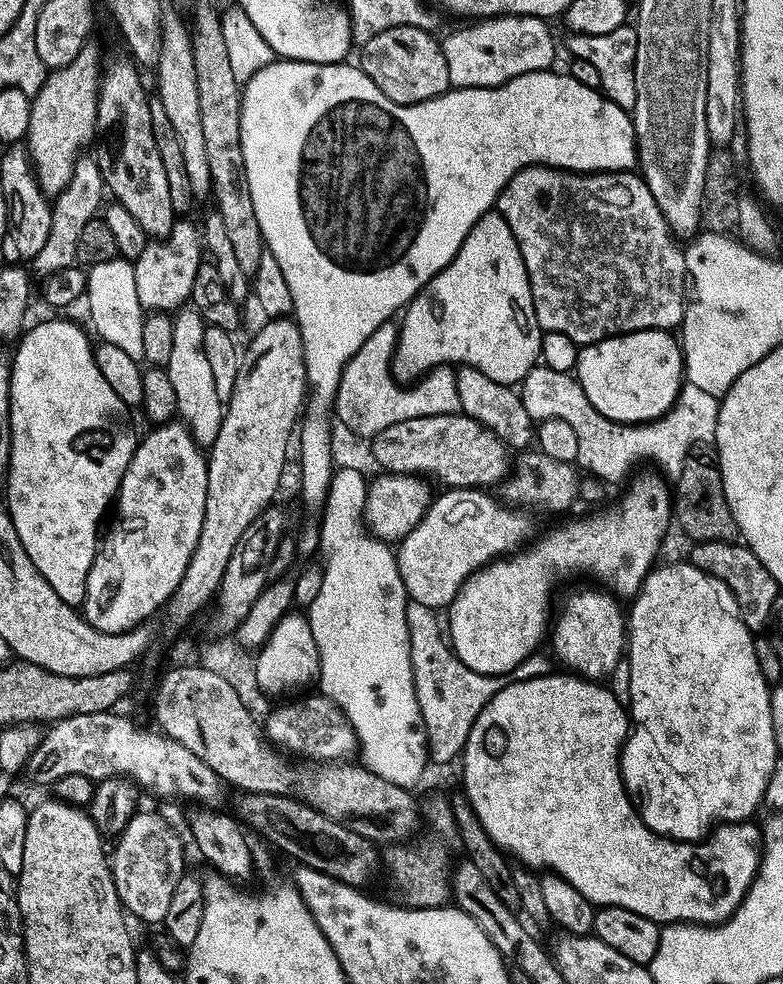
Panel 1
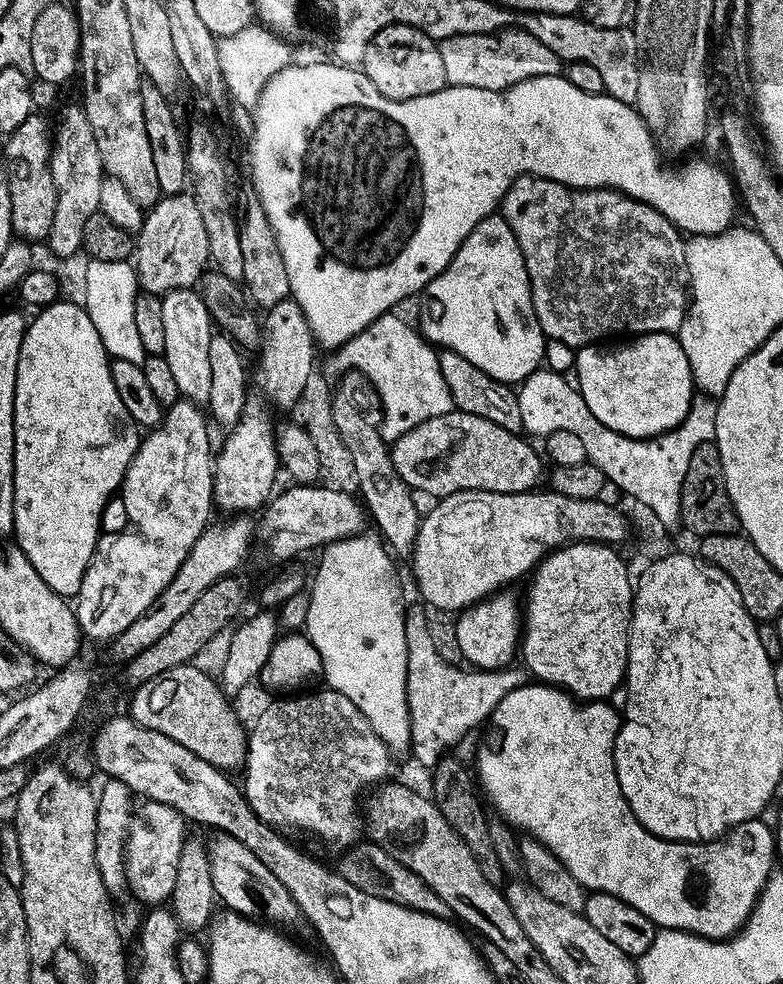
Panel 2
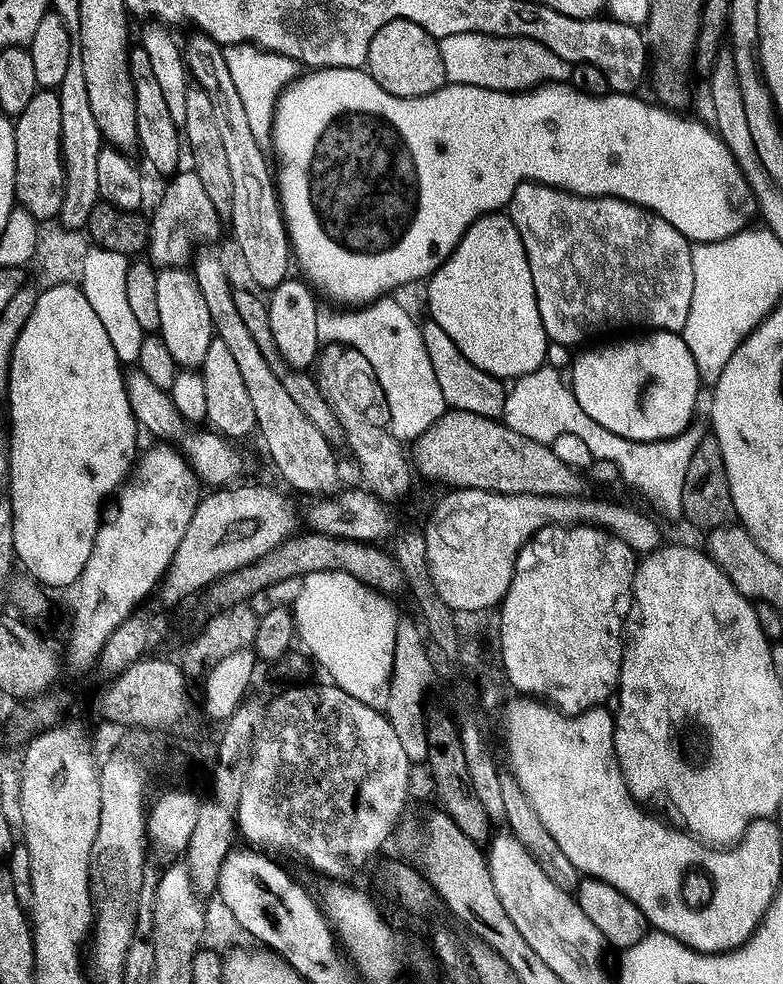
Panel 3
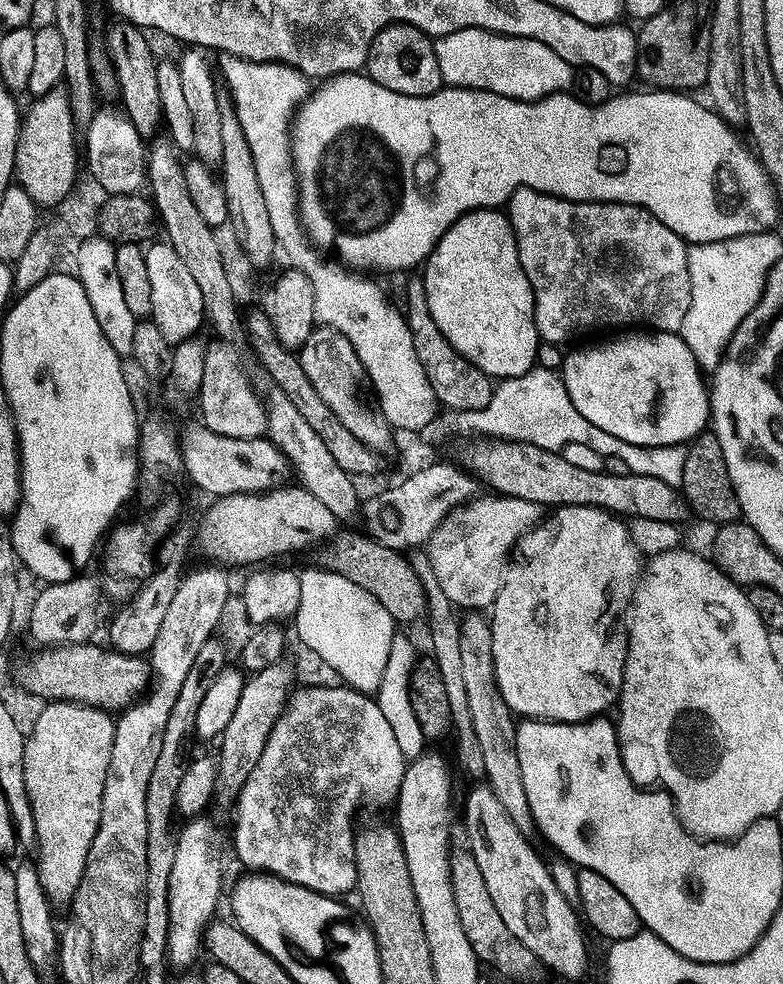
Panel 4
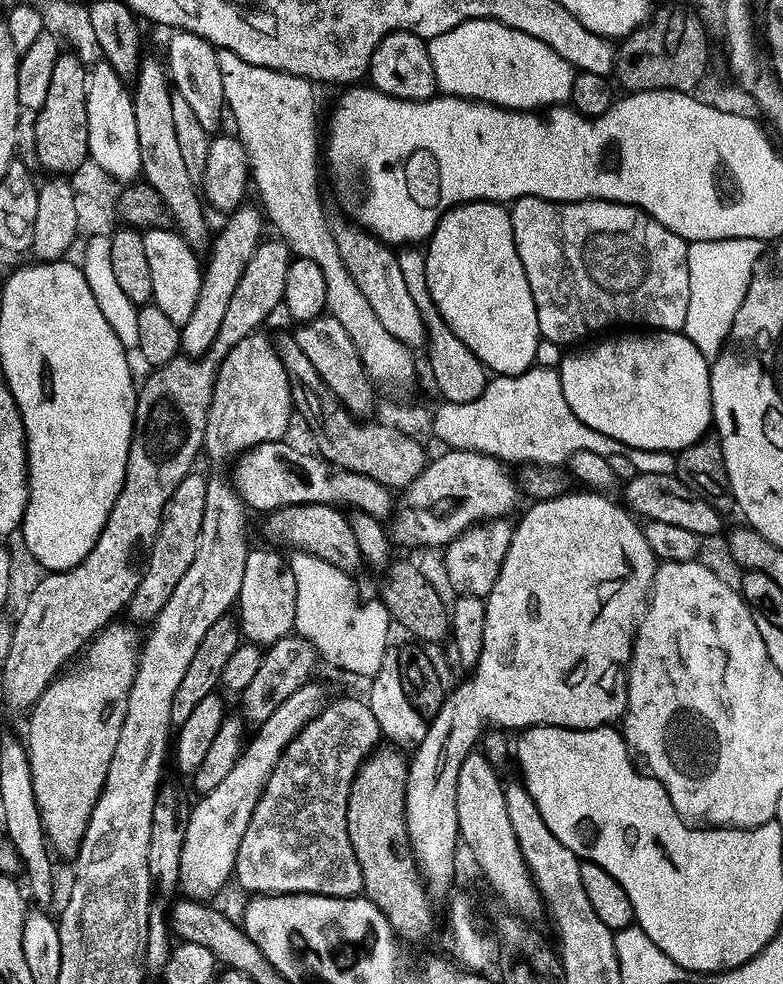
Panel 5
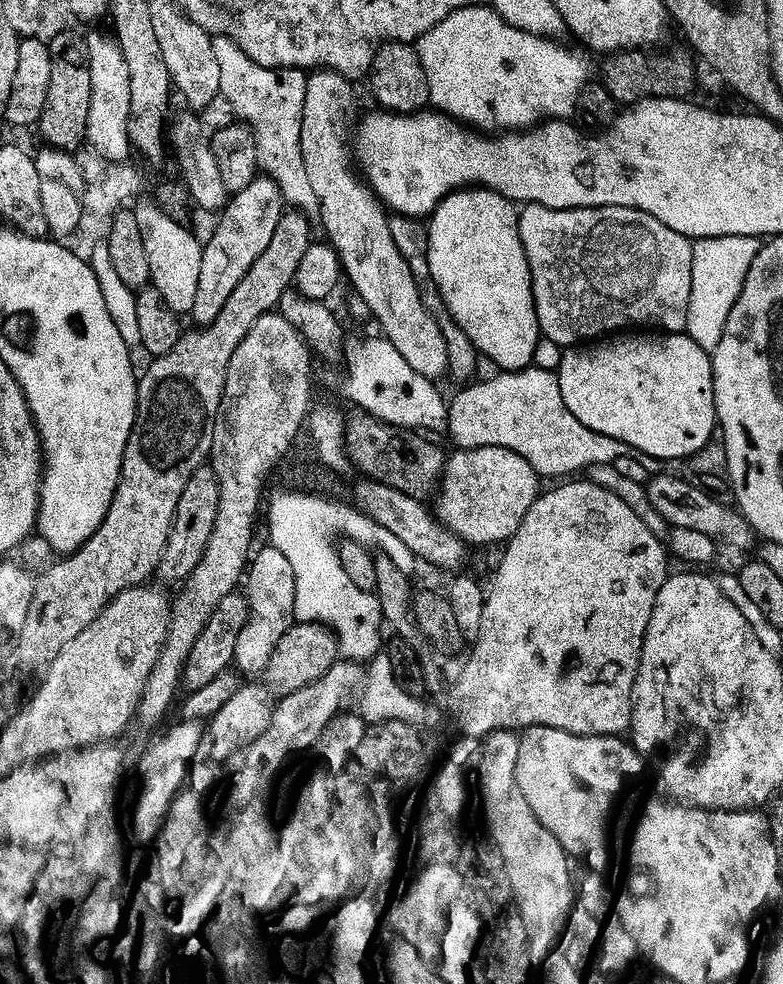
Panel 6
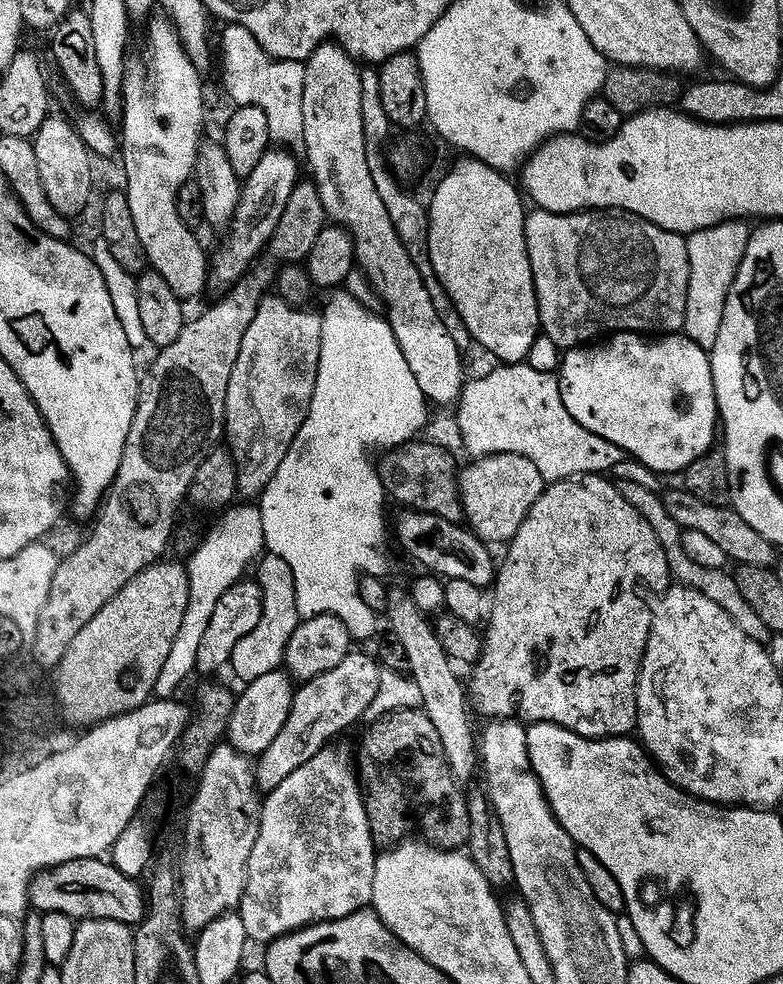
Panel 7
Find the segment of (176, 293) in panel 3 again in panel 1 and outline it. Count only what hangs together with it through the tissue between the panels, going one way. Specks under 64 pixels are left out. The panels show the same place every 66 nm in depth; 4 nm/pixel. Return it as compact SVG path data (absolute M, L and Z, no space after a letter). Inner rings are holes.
M184 306L175 313L172 322L172 341L167 370L174 394L178 394L176 407L179 419L187 424L190 434L201 446L210 446L218 438L218 430L224 421L225 401L218 398L214 390L214 373L210 370L210 361L204 349L204 329L206 325L200 313L191 306Z

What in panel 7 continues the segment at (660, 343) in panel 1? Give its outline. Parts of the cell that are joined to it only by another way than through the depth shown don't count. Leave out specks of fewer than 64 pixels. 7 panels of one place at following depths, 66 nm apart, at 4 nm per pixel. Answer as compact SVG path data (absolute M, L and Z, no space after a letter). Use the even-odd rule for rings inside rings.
M613 332L599 342L569 348L561 355L558 379L562 406L586 430L614 442L621 453L640 460L657 474L691 469L699 456L709 455L712 435L718 432L716 395L708 357L709 353L698 342L683 334L649 338L638 332Z

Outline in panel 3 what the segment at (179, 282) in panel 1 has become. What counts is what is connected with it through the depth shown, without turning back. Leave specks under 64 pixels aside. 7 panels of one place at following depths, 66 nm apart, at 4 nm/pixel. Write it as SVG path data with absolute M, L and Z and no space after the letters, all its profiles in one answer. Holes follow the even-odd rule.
M177 171L167 184L168 189L165 190L156 213L150 216L146 243L147 259L161 269L187 265L194 256L192 236L205 236L208 239L205 241L212 242L222 224L222 217L214 210L214 202L210 202L206 190L202 190L202 182L198 182L195 172Z

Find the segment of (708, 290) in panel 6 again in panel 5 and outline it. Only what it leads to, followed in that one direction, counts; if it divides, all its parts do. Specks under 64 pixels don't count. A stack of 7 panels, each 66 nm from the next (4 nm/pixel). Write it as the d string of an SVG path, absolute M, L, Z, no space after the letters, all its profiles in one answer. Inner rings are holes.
M754 238L694 240L689 243L690 306L686 306L686 322L682 331L694 346L698 346L703 356L715 358L724 349L734 314L738 314L742 300L746 298L756 266L765 255L764 248L765 241Z

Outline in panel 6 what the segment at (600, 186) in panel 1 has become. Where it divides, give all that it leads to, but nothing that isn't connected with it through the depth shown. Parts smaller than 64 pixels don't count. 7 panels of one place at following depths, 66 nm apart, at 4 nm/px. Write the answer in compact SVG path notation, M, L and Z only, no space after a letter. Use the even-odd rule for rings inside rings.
M528 202L518 212L518 234L530 266L532 297L543 339L576 346L621 330L683 333L687 329L693 241L658 218L630 206L551 208Z

